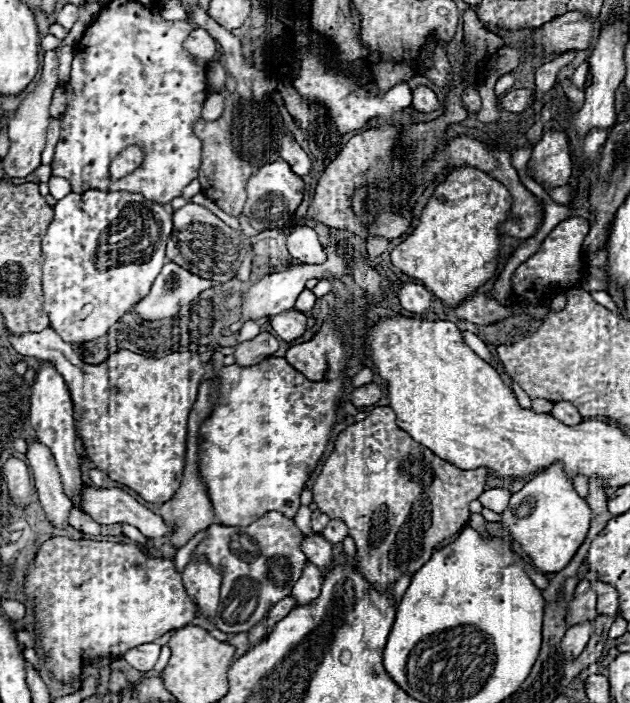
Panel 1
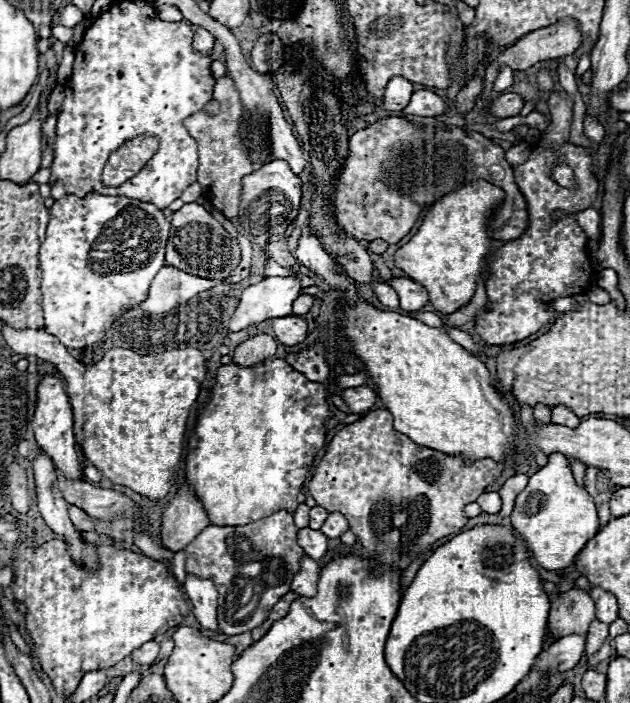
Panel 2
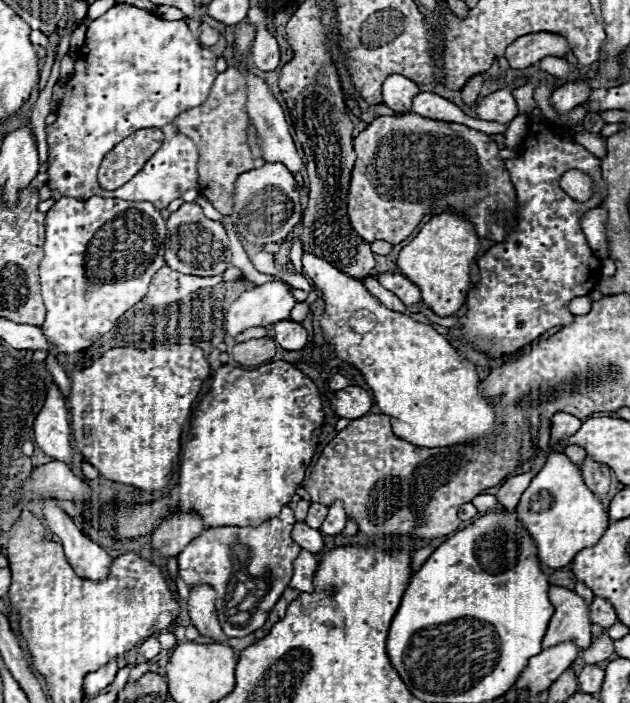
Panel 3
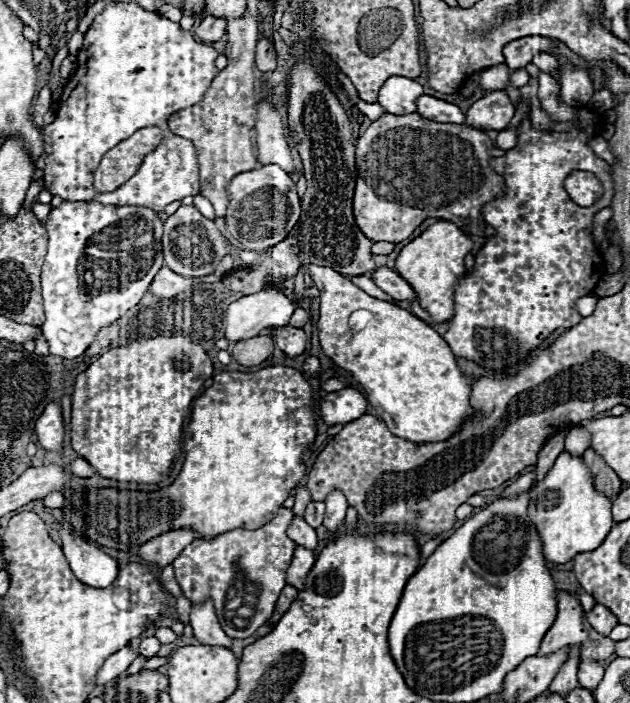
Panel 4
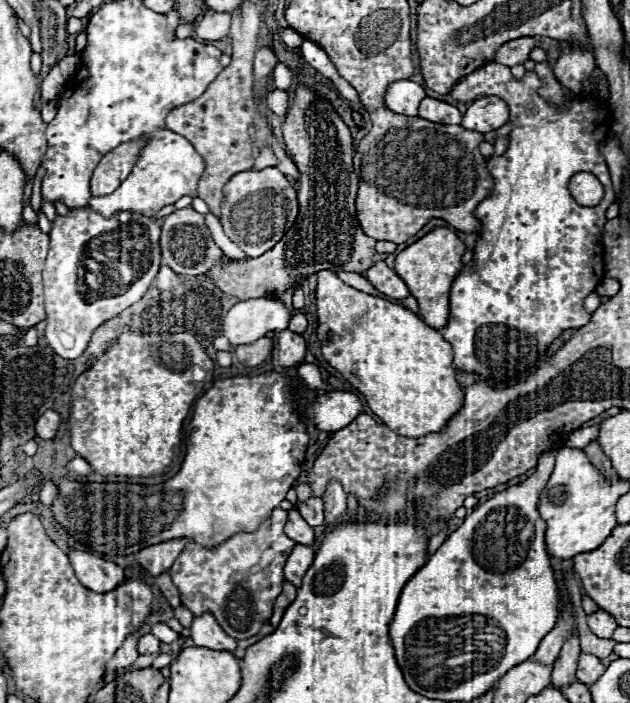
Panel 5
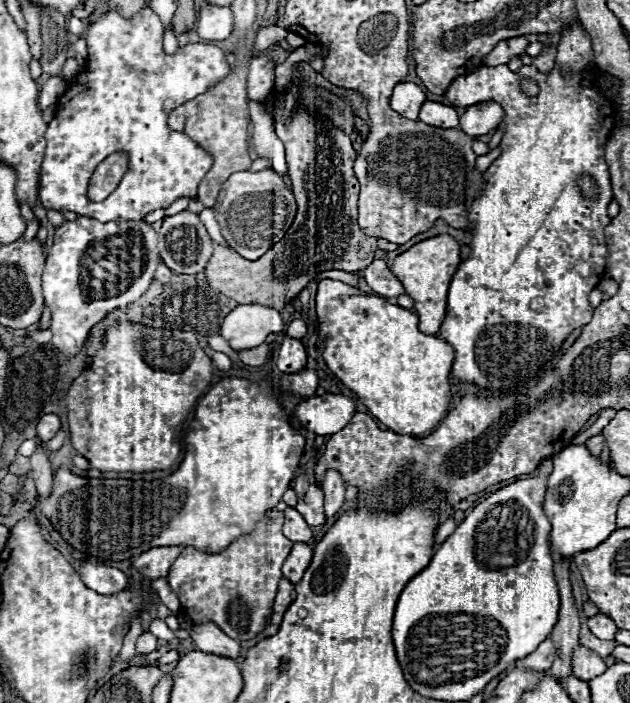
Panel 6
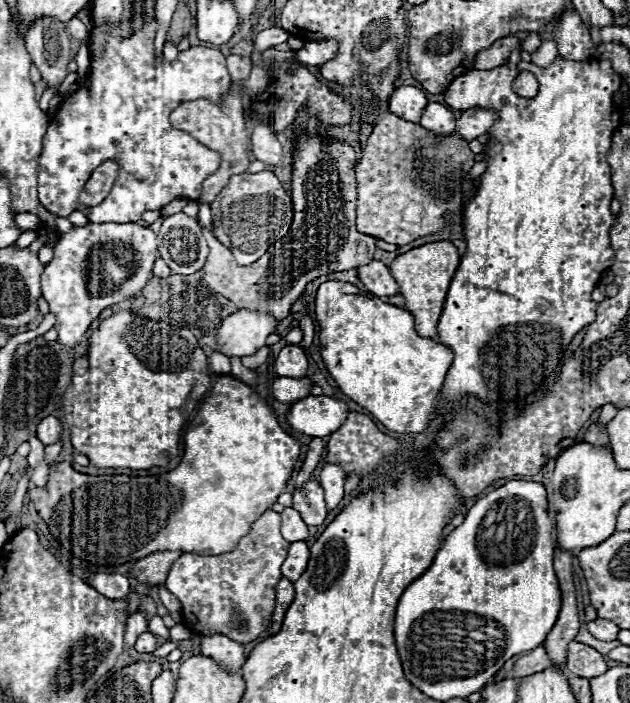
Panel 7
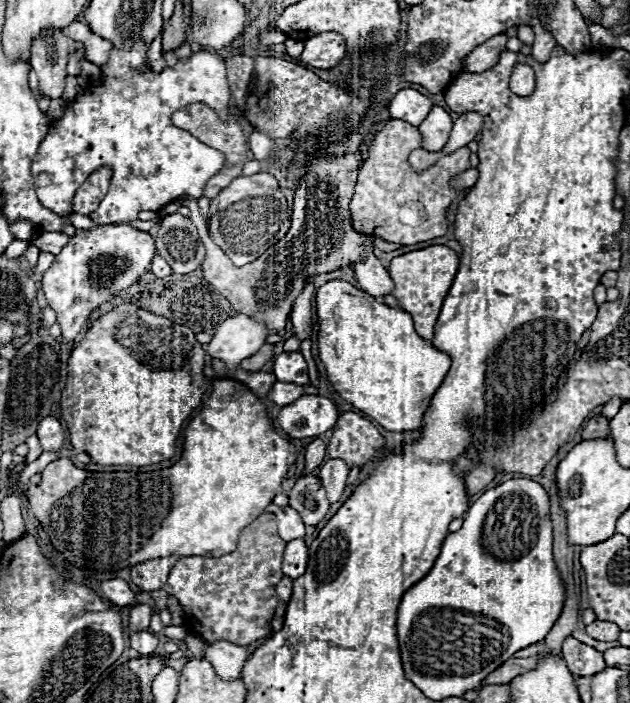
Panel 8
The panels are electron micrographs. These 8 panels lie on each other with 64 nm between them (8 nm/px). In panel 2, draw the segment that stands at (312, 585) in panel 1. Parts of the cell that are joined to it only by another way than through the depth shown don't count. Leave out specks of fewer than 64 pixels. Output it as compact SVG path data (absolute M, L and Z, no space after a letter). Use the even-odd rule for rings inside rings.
M306 554L300 558L300 570L292 580L292 592L298 592L300 596L312 598L316 594L316 582L318 582L318 574L320 574L320 564L312 562L312 558L308 558Z

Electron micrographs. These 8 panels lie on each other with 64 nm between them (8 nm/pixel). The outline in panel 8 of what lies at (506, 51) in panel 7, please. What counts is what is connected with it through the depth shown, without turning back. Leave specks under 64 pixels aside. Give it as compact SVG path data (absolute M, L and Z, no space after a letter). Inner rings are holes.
M498 34L496 38L490 38L488 42L480 44L476 50L472 50L472 54L468 54L462 64L462 72L470 72L470 74L480 74L488 68L492 68L498 62L498 54L502 50L506 50L506 42L508 36L506 34Z

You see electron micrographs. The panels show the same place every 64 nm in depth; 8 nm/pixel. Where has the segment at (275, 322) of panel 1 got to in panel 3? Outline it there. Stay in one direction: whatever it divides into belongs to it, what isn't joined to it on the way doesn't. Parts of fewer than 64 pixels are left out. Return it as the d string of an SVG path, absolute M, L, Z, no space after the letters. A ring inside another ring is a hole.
M284 320L284 322L274 324L274 338L284 350L294 352L294 350L302 350L306 346L308 336L306 336L306 330L302 324Z

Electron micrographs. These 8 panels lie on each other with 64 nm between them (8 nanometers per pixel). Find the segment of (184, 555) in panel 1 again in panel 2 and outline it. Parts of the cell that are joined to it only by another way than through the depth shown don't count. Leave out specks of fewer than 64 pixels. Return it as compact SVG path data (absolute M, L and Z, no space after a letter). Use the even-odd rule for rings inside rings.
M178 552L178 554L174 556L174 568L172 568L172 572L174 572L176 580L178 580L178 582L184 586L186 572L184 572L184 554L182 554L182 552Z

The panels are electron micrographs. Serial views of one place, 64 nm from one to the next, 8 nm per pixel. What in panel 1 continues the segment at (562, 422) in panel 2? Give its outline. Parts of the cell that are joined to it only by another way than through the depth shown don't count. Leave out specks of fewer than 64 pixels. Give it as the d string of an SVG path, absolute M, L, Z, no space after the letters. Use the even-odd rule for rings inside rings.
M556 402L550 414L552 414L556 420L560 420L560 422L564 422L564 424L568 424L568 426L580 424L580 422L584 420L570 402Z

